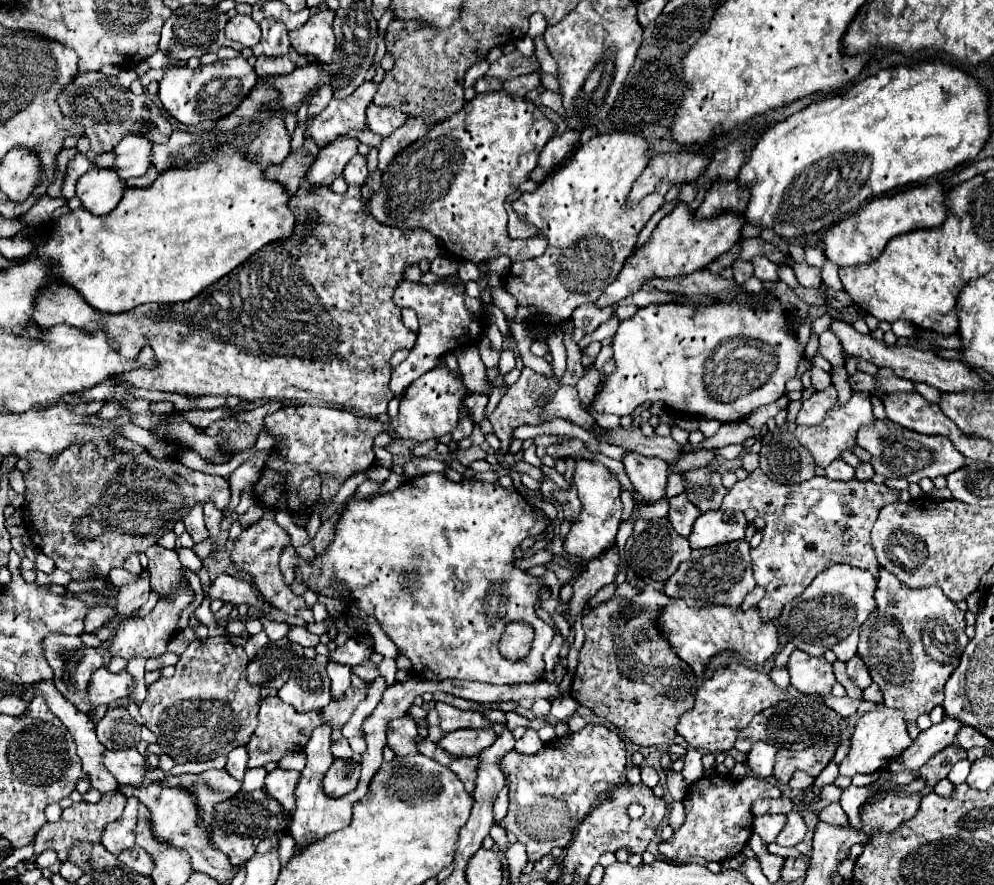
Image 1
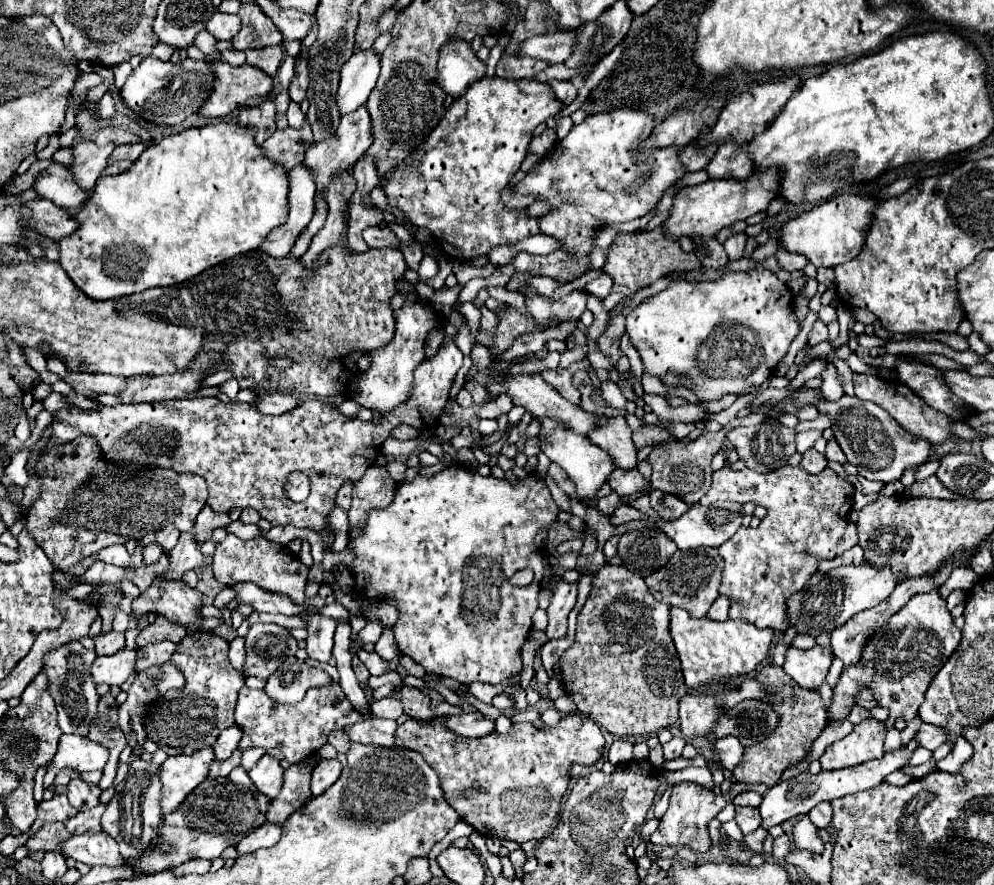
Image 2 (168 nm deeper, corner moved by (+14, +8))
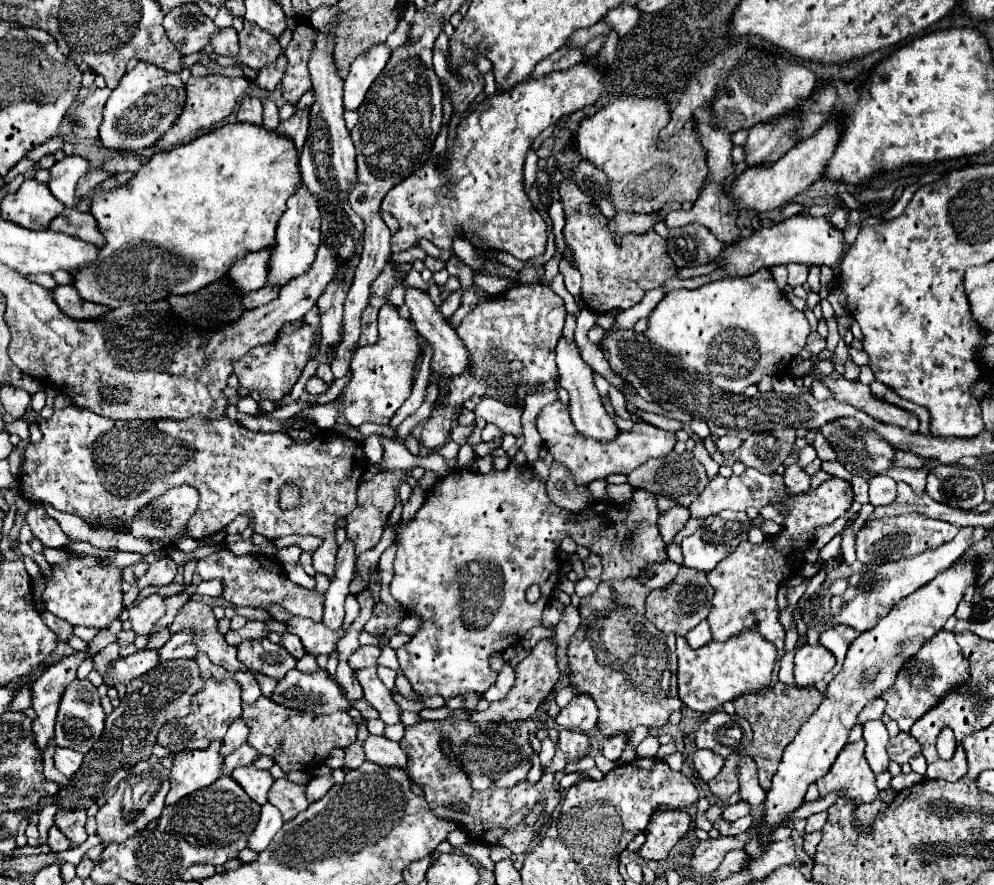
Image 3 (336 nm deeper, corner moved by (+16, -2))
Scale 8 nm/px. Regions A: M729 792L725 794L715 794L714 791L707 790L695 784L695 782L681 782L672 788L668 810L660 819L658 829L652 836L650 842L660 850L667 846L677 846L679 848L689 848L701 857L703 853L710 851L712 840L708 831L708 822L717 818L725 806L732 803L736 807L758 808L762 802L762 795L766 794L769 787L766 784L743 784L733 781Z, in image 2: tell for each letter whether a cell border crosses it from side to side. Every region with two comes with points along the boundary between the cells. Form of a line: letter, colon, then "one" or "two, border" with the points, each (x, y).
A: two, border (761, 795), (755, 790), (746, 790), (738, 793), (731, 802)

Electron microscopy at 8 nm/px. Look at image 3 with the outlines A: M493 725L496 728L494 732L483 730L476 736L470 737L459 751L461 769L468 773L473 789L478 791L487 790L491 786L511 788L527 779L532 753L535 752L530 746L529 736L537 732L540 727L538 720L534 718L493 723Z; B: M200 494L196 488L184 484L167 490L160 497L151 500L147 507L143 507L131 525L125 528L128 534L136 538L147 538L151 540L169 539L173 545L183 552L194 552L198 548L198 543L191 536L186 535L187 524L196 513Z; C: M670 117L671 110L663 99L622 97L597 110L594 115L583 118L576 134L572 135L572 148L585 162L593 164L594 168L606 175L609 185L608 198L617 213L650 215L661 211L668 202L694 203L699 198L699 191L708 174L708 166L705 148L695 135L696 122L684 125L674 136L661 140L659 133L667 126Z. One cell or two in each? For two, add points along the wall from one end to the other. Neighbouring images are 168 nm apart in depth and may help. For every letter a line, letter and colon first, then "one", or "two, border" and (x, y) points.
A: one
B: one
C: one

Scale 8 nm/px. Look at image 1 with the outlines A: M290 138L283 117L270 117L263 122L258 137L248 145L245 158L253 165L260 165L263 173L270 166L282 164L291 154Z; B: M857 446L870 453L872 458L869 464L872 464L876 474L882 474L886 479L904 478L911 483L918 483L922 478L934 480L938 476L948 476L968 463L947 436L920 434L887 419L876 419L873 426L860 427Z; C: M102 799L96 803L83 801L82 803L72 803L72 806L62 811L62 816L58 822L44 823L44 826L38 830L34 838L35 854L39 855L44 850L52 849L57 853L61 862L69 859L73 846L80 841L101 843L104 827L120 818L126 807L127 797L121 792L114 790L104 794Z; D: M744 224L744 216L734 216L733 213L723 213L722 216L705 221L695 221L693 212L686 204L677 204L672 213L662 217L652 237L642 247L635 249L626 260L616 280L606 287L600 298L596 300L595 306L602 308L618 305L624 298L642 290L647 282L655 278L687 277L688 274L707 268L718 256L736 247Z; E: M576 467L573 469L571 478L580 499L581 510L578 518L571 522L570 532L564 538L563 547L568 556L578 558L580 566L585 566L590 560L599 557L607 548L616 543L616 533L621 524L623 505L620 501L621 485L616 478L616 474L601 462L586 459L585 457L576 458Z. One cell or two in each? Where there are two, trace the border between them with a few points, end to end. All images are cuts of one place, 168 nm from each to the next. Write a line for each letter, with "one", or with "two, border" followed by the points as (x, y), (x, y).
A: one
B: one
C: one
D: one
E: one

